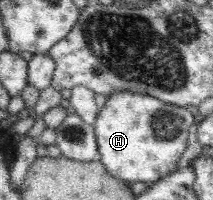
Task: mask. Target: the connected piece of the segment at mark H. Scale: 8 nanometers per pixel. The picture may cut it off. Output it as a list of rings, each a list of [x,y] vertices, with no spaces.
[[[128,90],[113,92],[107,96],[105,105],[99,109],[93,124],[97,138],[99,161],[114,178],[128,184],[143,182],[152,184],[177,171],[177,164],[186,150],[189,127],[194,116],[186,107],[162,102],[148,94],[136,94]]]

